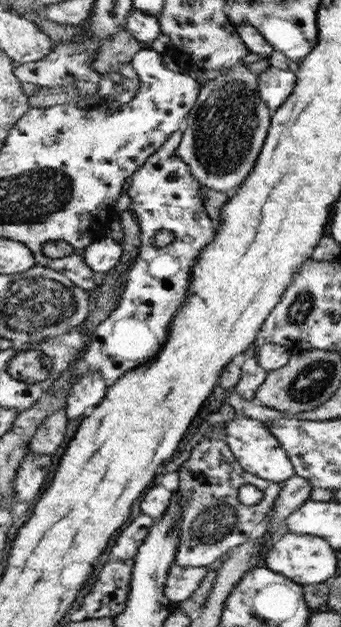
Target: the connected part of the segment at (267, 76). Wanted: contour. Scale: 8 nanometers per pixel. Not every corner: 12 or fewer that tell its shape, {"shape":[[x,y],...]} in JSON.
{"shape":[[290,70],[259,75],[259,95],[276,111],[298,85]]}

